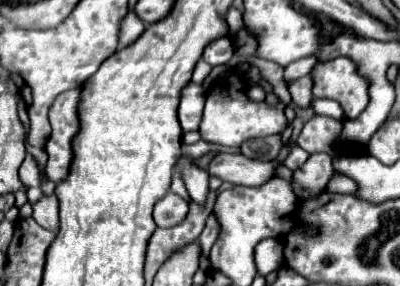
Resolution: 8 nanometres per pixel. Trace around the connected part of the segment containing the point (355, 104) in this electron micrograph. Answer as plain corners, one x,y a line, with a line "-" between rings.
339,56
313,68
313,96
331,98
341,104
349,118
357,118
369,102
368,82
357,72
357,64

